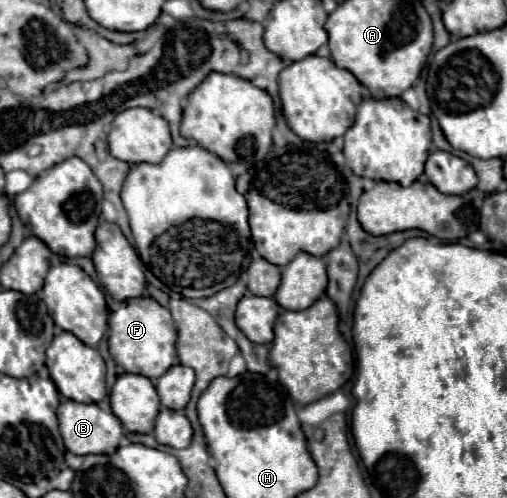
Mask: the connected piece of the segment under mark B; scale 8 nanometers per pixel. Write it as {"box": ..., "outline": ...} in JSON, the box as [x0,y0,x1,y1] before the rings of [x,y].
{"box":[57,395,123,455],"outline":[[[107,395],[99,403],[77,403],[73,399],[63,401],[57,409],[57,419],[59,419],[59,431],[63,437],[66,450],[75,455],[91,455],[91,453],[103,453],[111,455],[119,447],[119,439],[123,435],[121,421],[113,415],[109,397]]]}

